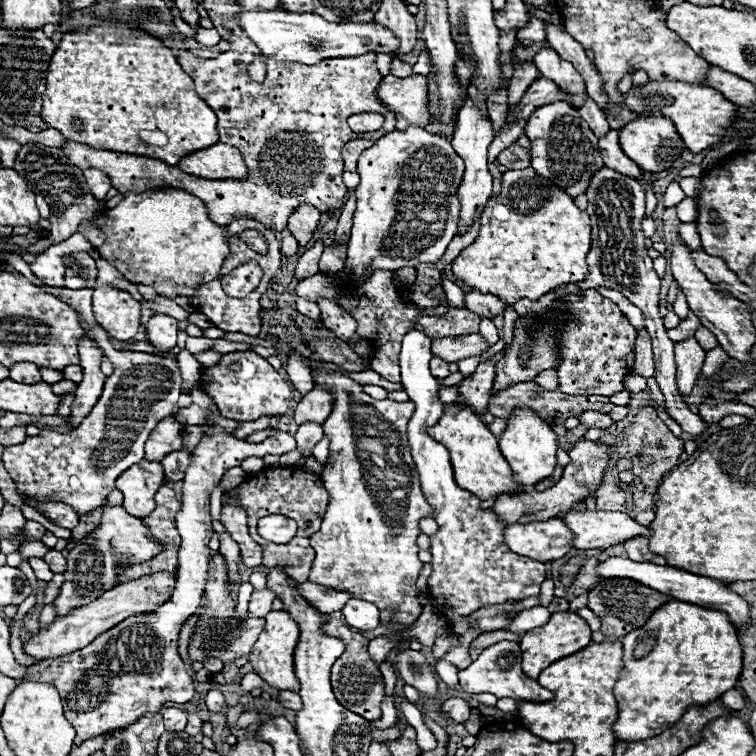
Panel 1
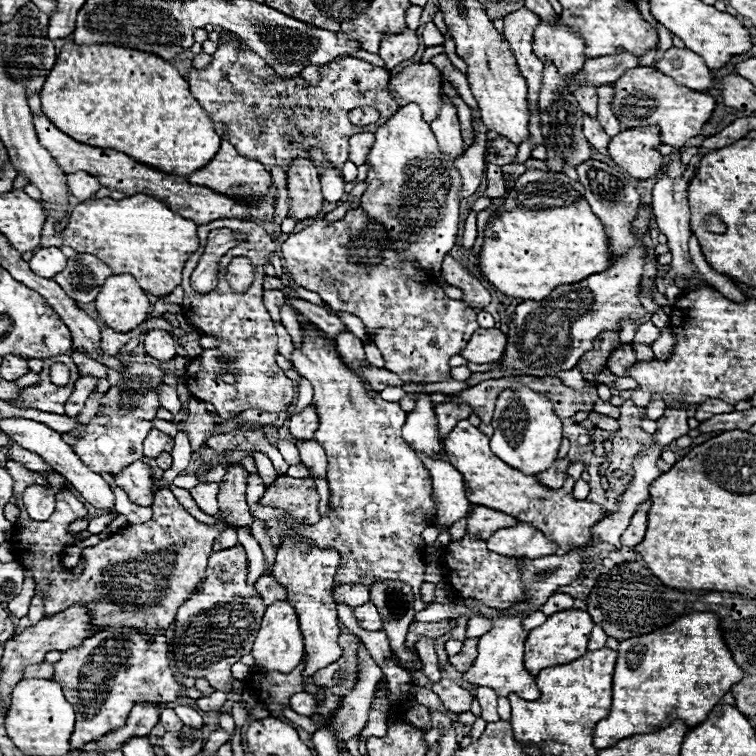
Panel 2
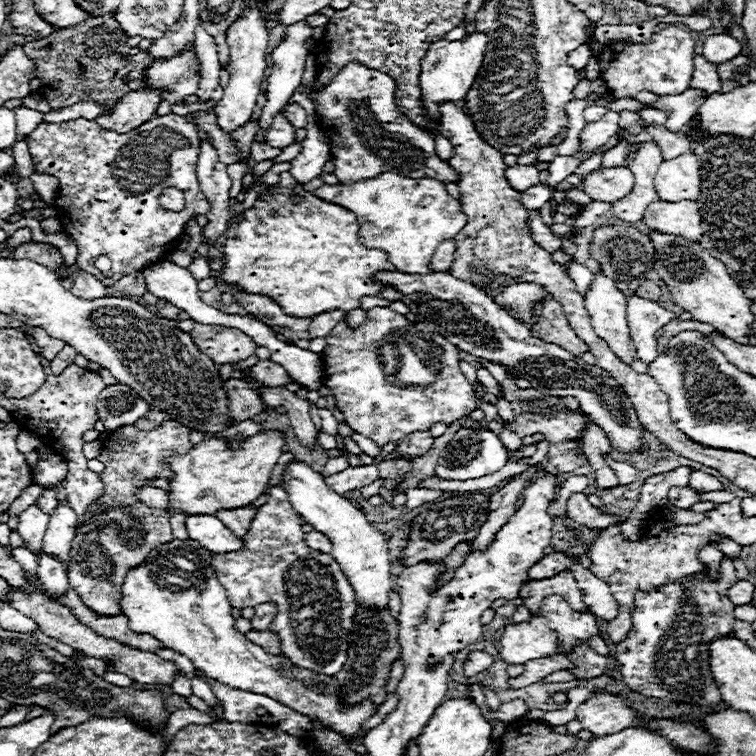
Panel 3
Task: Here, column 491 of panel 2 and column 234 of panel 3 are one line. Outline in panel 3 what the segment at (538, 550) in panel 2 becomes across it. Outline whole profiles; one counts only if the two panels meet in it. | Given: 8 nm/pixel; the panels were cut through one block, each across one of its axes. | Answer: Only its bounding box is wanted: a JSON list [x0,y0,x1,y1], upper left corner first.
[186,514,242,552]

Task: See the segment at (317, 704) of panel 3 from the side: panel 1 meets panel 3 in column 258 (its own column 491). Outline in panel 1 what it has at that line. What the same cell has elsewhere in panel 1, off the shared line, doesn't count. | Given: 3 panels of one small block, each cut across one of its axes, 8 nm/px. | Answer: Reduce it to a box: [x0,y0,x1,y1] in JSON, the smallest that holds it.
[460,642,554,702]

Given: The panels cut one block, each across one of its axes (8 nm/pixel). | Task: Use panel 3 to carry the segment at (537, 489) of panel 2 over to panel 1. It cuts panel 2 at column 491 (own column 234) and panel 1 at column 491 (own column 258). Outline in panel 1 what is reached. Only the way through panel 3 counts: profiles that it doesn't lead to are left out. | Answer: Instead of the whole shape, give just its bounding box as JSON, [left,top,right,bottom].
[426,402,522,500]

